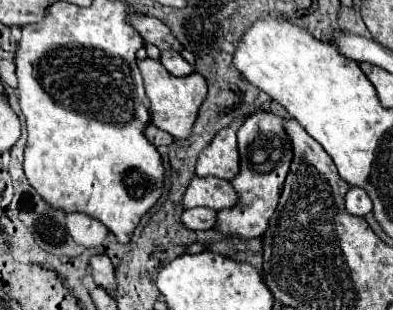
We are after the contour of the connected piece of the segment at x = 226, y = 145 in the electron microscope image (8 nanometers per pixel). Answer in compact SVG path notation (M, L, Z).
M233 120L228 128L218 132L218 136L200 152L196 162L196 176L216 176L232 180L240 172L236 132L244 120Z

